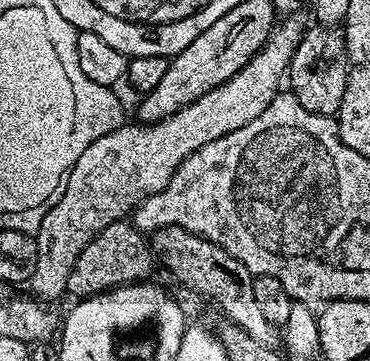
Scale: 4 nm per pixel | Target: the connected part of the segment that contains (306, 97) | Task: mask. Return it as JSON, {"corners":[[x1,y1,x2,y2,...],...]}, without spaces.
{"corners":[[311,25,303,32,303,39,293,53,289,68,289,91,301,101,309,113,338,116,347,84,347,40,342,30]]}

